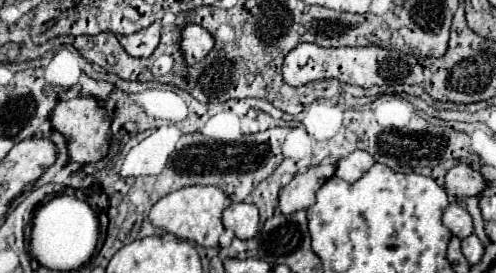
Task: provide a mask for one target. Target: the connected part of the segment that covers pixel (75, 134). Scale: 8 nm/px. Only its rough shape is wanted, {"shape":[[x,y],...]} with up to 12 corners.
{"shape":[[74,97],[54,107],[54,131],[72,161],[106,157],[110,113],[98,99]]}

